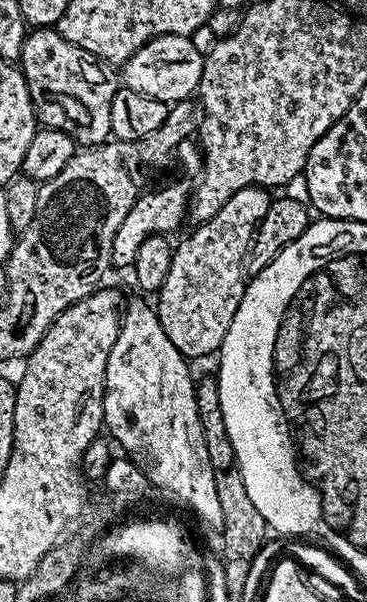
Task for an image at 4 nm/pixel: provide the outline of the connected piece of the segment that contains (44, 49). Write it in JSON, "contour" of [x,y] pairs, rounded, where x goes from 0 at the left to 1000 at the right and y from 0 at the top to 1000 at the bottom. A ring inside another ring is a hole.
{"contour":[[[93,47],[65,66],[54,115],[93,168],[93,188],[117,211],[177,216],[223,246],[272,243],[302,228],[305,159],[327,148],[327,136],[292,105],[174,66],[155,48]]]}

